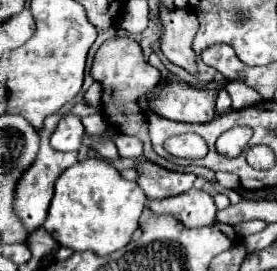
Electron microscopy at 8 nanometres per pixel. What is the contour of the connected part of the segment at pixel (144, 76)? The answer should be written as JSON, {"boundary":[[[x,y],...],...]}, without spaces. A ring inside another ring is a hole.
{"boundary":[[[117,27],[117,39],[115,41],[105,41],[97,53],[95,53],[95,59],[93,59],[93,65],[91,65],[91,75],[93,79],[101,81],[103,83],[103,117],[107,119],[107,123],[111,125],[117,125],[123,133],[129,133],[129,135],[135,135],[143,141],[143,155],[145,159],[165,167],[165,169],[171,169],[171,171],[185,171],[185,173],[193,173],[193,165],[189,167],[181,167],[181,165],[175,165],[163,157],[159,157],[153,147],[151,147],[151,141],[149,141],[149,135],[147,135],[147,125],[145,125],[145,115],[143,111],[137,107],[137,97],[145,95],[149,89],[153,89],[159,79],[161,79],[161,73],[151,67],[149,63],[145,63],[143,59],[143,53],[141,53],[141,47],[127,39],[125,37],[125,31]]]}

